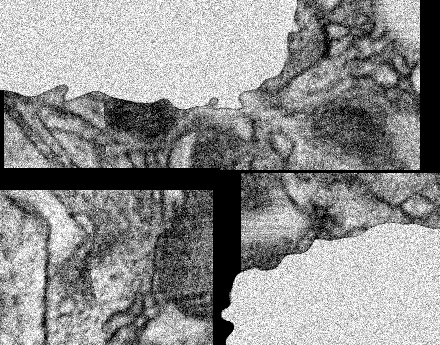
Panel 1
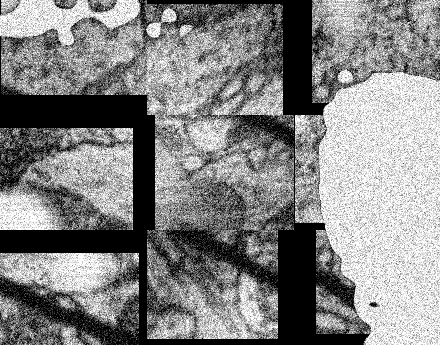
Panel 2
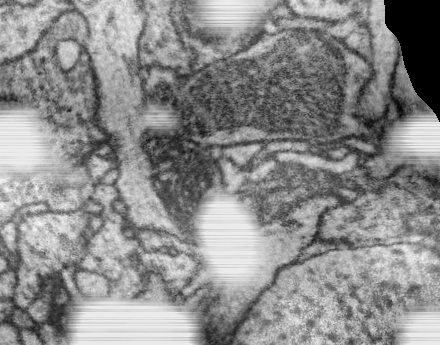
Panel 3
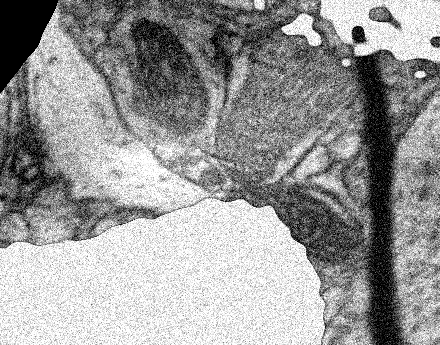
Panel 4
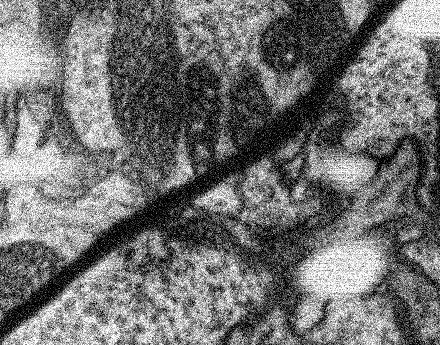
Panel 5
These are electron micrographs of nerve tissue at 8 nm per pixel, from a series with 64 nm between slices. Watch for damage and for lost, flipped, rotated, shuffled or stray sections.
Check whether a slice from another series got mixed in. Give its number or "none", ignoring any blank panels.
5

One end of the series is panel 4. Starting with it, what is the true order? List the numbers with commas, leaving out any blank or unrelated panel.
4, 3, 1, 2

